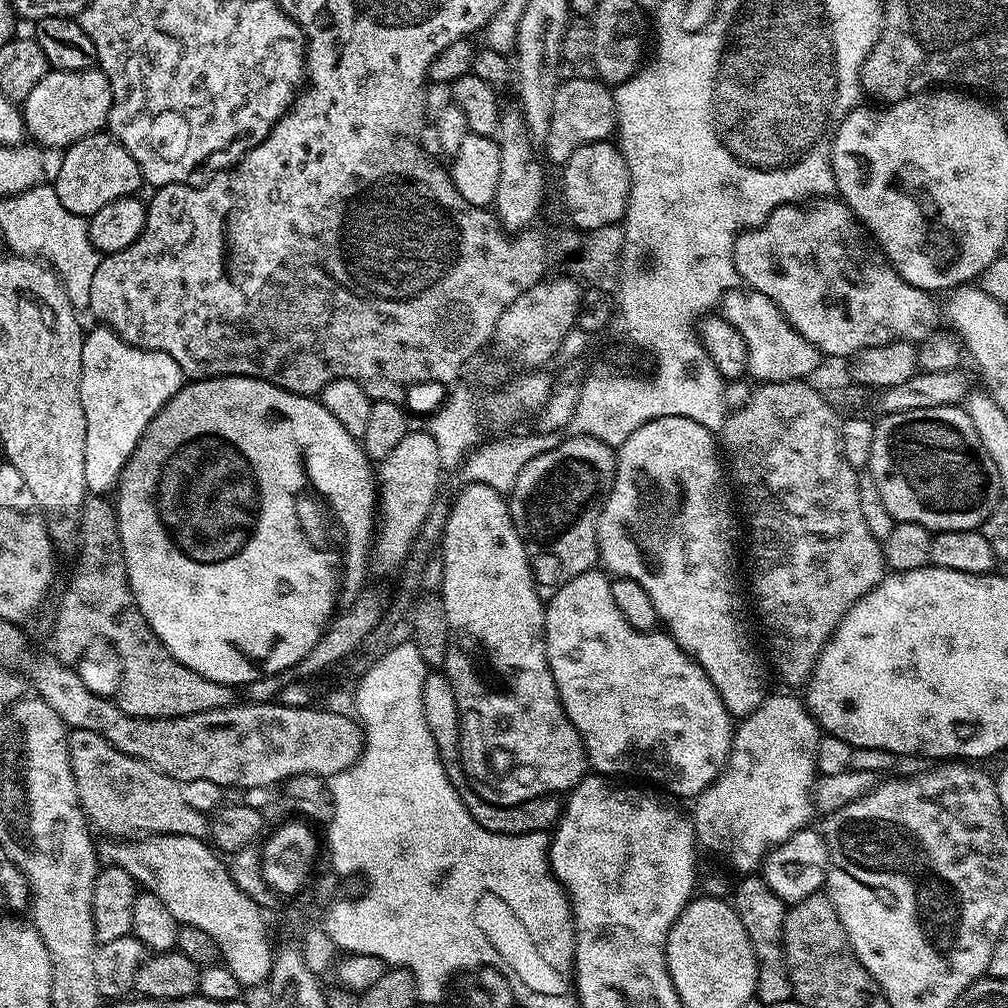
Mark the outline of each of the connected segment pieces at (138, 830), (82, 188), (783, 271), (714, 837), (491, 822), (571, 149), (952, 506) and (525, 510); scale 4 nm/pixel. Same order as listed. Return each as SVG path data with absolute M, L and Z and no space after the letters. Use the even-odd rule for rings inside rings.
M71 729L68 757L76 793L85 817L107 837L139 839L146 836L178 834L205 841L211 835L209 815L190 806L181 781L113 747L94 730ZM96 823L96 824L95 824Z
M101 130L74 142L63 149L61 156L64 157L60 160L54 187L58 202L62 202L62 206L74 214L87 218L102 210L106 202L114 202L123 196L134 196L141 191L142 177L138 162L134 162L134 158L130 158L127 150L107 131Z
M817 198L803 206L783 204L765 224L736 237L732 257L737 277L751 291L766 294L782 310L790 326L825 357L850 358L863 348L882 346L891 340L919 342L937 331L936 304L932 301L935 299L918 286L910 286L906 278L893 270L883 252L866 235L864 225L839 198Z
M765 695L764 701L758 706L758 710L754 710L749 716L743 717L735 725L732 733L732 749L728 755L728 761L724 763L724 769L720 771L720 777L707 788L705 792L701 792L695 797L694 804L696 809L691 809L690 815L692 824L696 827L696 838L701 849L709 848L716 856L721 856L726 863L732 868L737 868L740 874L752 874L757 871L764 863L764 857L768 855L772 849L777 848L782 842L786 842L793 834L800 831L801 828L807 828L813 823L812 814L814 815L813 791L814 781L817 779L816 771L816 751L818 750L818 742L822 735L822 729L816 720L808 712L808 705L804 703L799 695L796 696L772 696Z
M440 670L429 671L426 682L422 682L422 710L426 714L426 726L430 726L430 734L434 734L434 746L438 746L438 754L442 758L442 766L446 770L446 778L454 786L458 798L466 806L466 810L486 830L494 834L534 834L535 832L548 832L555 829L560 823L562 800L559 795L539 796L530 798L521 804L495 804L483 800L477 794L468 775L464 773L464 766L460 763L460 715L458 702L454 698L454 686L450 686L447 675Z
M576 74L571 80L561 80L558 90L554 94L554 114L550 114L550 128L542 145L543 151L548 151L548 156L557 166L567 164L568 159L582 146L593 144L599 140L608 140L616 130L616 107L612 97L613 89L599 78L587 80L581 74Z
M955 404L934 406L930 410L906 410L902 414L881 415L875 421L874 450L870 450L867 471L872 473L886 502L886 510L897 522L905 520L926 526L929 532L949 532L950 530L976 530L1002 499L1002 489L998 470L974 430L968 413Z
M570 437L560 446L531 458L523 467L510 493L512 521L524 543L532 577L536 580L536 593L547 602L552 599L570 578L593 571L597 567L600 547L598 546L598 522L606 498L616 477L617 453L610 445L604 445L592 437Z

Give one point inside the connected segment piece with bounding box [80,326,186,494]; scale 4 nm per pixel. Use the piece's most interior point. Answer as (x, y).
(122, 389)

